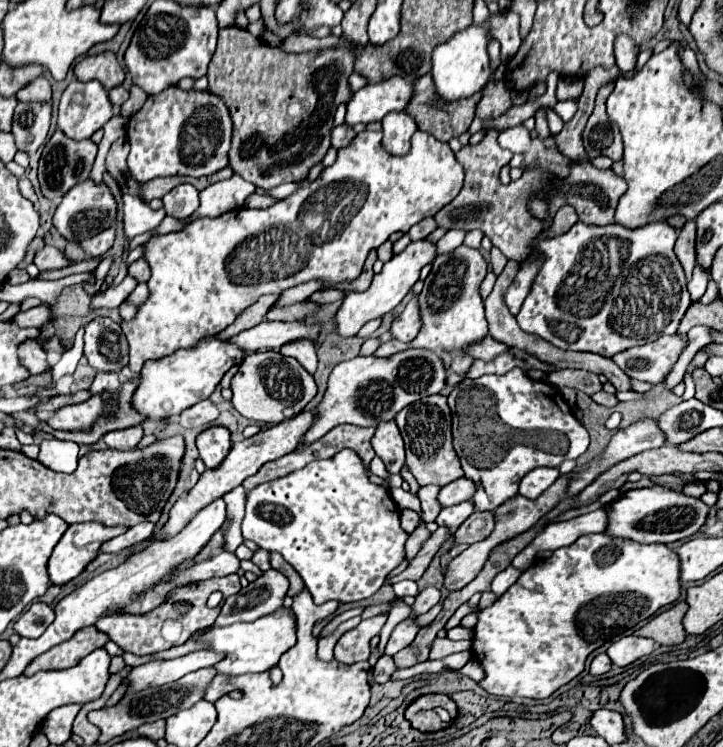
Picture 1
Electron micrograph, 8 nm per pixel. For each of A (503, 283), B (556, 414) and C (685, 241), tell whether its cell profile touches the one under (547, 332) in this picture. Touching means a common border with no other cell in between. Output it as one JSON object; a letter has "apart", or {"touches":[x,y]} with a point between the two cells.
{"A":{"touches":[557,346]},"B":"apart","C":{"touches":[678,258]}}

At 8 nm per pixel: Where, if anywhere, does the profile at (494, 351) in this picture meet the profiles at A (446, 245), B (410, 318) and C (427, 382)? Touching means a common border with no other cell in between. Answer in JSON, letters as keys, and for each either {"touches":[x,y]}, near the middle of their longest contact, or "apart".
{"A":"apart","B":"apart","C":"apart"}

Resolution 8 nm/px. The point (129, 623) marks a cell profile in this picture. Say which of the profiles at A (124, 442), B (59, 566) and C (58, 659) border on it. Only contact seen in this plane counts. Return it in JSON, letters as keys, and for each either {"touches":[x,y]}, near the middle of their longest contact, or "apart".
{"A":"apart","B":"apart","C":{"touches":[103,631]}}

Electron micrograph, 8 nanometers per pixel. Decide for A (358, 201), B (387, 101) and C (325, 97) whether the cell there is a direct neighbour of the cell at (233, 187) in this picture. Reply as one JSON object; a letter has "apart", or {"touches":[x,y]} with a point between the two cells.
{"A":{"touches":[215,216]},"B":"apart","C":{"touches":[244,179]}}

